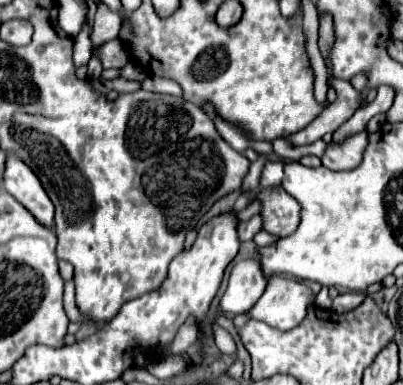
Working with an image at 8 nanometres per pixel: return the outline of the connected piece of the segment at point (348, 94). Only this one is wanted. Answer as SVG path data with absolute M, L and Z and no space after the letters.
M332 79L330 85L336 92L336 101L328 105L312 123L308 123L308 127L288 137L294 145L310 145L324 133L334 133L354 113L356 107L364 105L364 101L360 101L360 93L348 81Z

